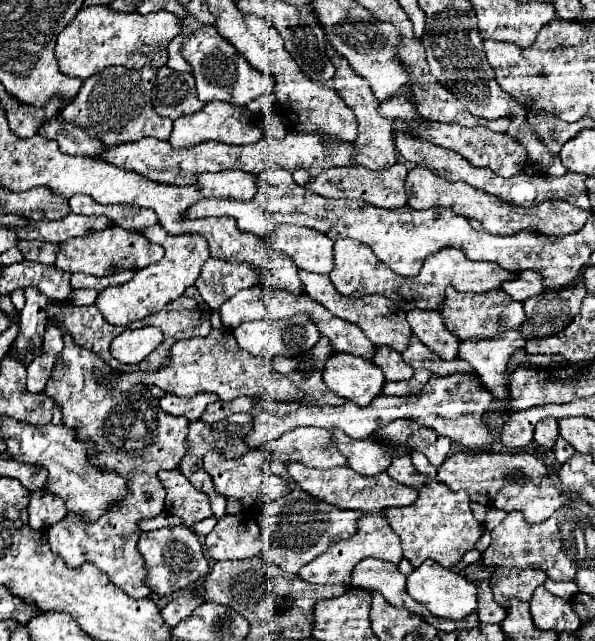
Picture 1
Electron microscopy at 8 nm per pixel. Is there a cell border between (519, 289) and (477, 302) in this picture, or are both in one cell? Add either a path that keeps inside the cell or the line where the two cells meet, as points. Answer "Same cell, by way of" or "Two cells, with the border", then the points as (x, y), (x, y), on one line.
Two cells, with the border (501, 288), (503, 289), (503, 291), (505, 291), (505, 293), (508, 293), (513, 299), (523, 302)

